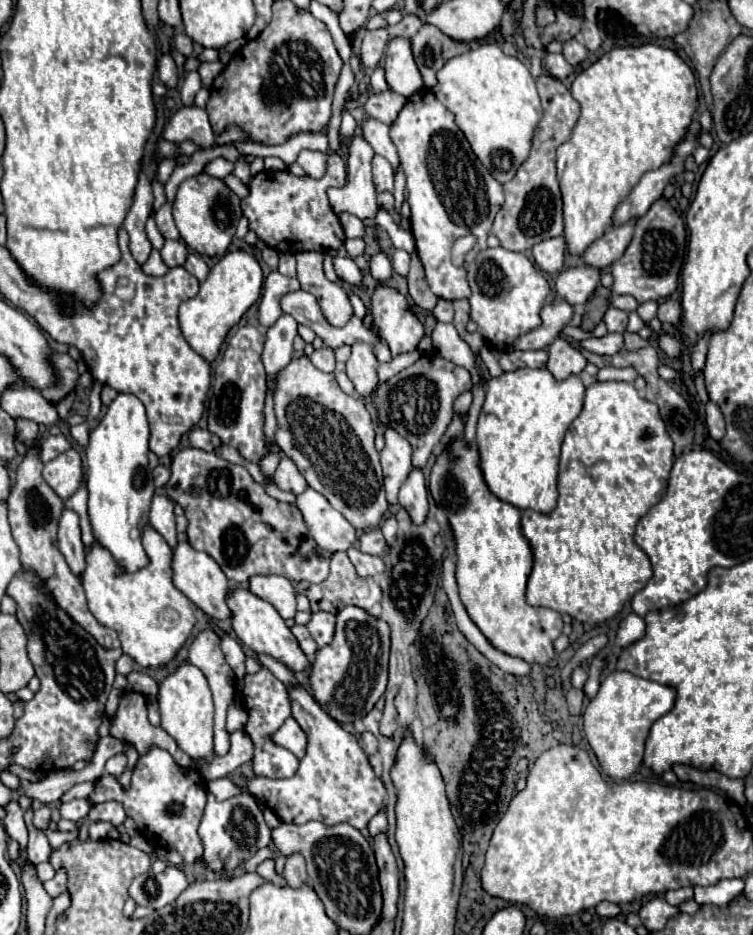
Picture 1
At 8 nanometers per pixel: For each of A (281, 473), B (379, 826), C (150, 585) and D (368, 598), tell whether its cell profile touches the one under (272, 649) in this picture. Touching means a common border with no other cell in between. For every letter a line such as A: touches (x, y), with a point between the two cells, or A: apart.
A: apart
B: apart
C: apart
D: apart

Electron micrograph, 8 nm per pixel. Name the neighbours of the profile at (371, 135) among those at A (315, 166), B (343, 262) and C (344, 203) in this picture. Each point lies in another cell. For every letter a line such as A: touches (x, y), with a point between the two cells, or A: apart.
A: apart
B: apart
C: touches (367, 142)

